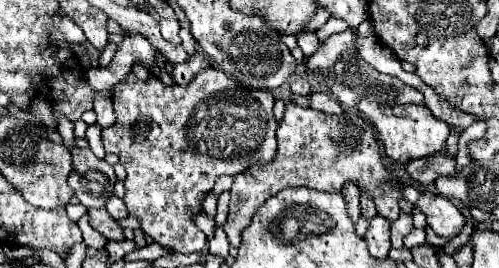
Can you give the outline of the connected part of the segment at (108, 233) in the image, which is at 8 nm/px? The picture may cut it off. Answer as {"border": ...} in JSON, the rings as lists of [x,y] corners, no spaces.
{"border":[[[105,208],[89,210],[89,224],[91,224],[97,232],[101,232],[107,240],[123,240],[123,238],[125,238],[125,236],[123,236],[123,230],[121,230],[119,224],[117,224],[117,220],[111,218]]]}

